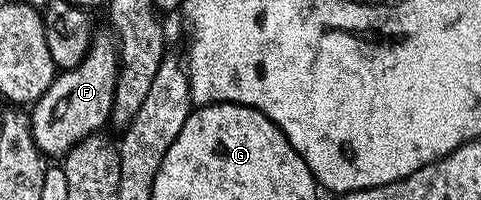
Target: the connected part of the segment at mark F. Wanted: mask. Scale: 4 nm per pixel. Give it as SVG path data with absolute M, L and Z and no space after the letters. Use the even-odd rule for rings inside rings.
M97 32L82 63L73 69L57 72L47 91L31 106L34 143L49 158L63 158L82 139L99 134L103 130L100 128L109 124L120 55L116 51L115 40L105 33Z

